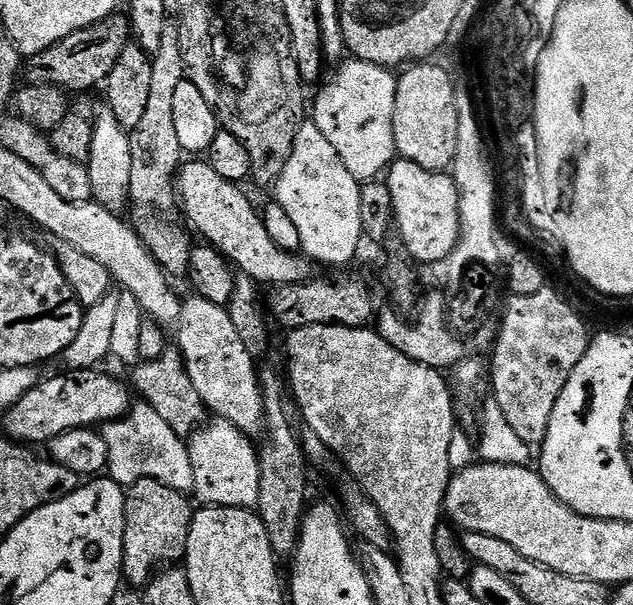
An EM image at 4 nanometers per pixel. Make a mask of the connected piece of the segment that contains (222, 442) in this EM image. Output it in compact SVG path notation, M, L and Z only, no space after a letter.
M225 417L208 420L202 427L196 428L186 442L189 459L192 460L195 489L193 497L200 506L216 509L250 509L259 503L259 455L256 446L251 446L252 438L243 433Z

